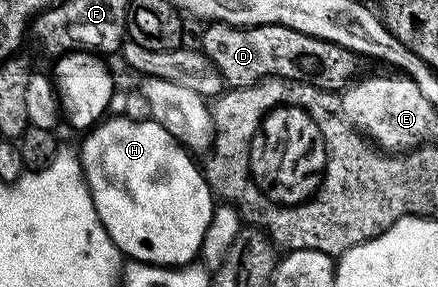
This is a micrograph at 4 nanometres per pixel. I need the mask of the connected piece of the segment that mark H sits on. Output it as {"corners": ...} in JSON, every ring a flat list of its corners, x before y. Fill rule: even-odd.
{"corners":[[152,117,141,119,118,118,106,118,104,121,98,122,94,126,98,127,82,141,81,151,79,150,81,169,85,172,85,183,89,186,89,192,93,198,95,209,99,213,99,221,103,225,103,229,107,229,111,241,121,251,122,256,128,257,130,260,139,263,153,263,156,267,184,267,192,264,200,256,201,242,207,233,207,225,215,210,214,191,209,187,209,182,205,180,202,168,198,164,197,167,193,164,193,159,189,156,192,154,178,143,175,136,167,133,167,129,163,129,163,125,159,125]]}

